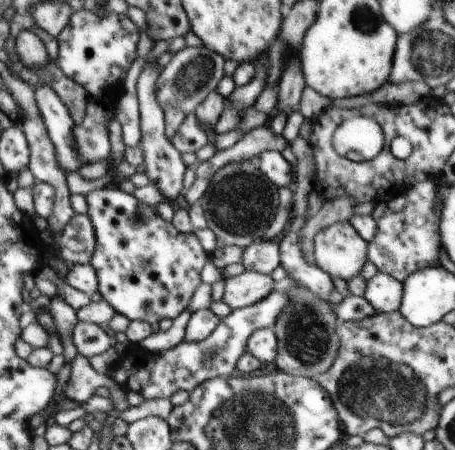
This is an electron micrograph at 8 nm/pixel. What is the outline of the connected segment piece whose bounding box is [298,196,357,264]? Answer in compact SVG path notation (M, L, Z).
M352 196L346 198L335 198L331 201L325 201L316 214L308 218L305 226L301 228L298 234L300 250L306 258L306 262L314 264L314 237L319 230L324 230L337 222L349 221L354 215L356 200Z

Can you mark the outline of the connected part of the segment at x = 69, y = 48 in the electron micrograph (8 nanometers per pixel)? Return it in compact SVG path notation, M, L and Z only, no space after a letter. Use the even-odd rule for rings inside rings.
M97 9L73 11L66 28L58 35L59 52L54 59L68 78L88 90L92 100L114 109L123 92L126 74L137 57L138 29L123 13L110 12L104 16Z

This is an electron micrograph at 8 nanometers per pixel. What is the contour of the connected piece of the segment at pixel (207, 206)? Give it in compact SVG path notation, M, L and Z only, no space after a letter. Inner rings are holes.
M256 160L230 162L220 168L204 196L198 201L204 210L207 228L216 234L216 248L240 246L245 249L254 241L264 238L278 212L277 187L262 174Z

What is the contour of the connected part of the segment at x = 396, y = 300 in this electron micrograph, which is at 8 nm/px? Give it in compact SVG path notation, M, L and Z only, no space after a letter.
M378 271L367 280L363 297L372 304L376 313L390 313L399 310L403 292L403 283Z

